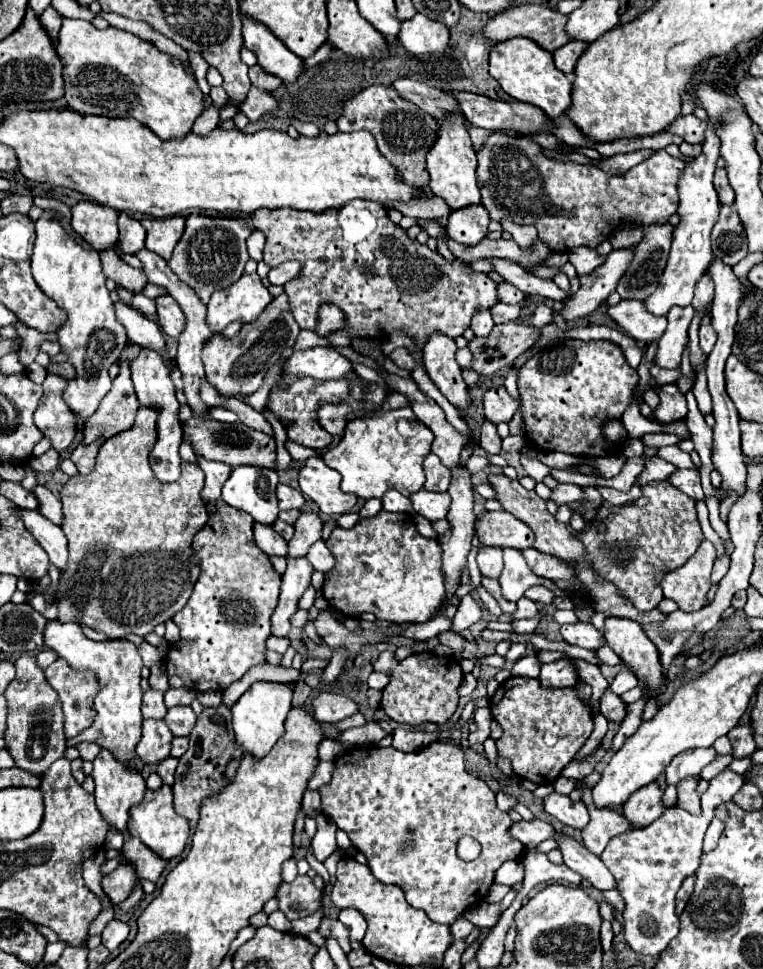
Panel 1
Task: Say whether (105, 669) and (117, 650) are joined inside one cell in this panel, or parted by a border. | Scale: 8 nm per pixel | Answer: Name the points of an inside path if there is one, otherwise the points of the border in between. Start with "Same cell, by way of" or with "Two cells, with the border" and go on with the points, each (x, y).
Same cell, by way of (111, 659)

